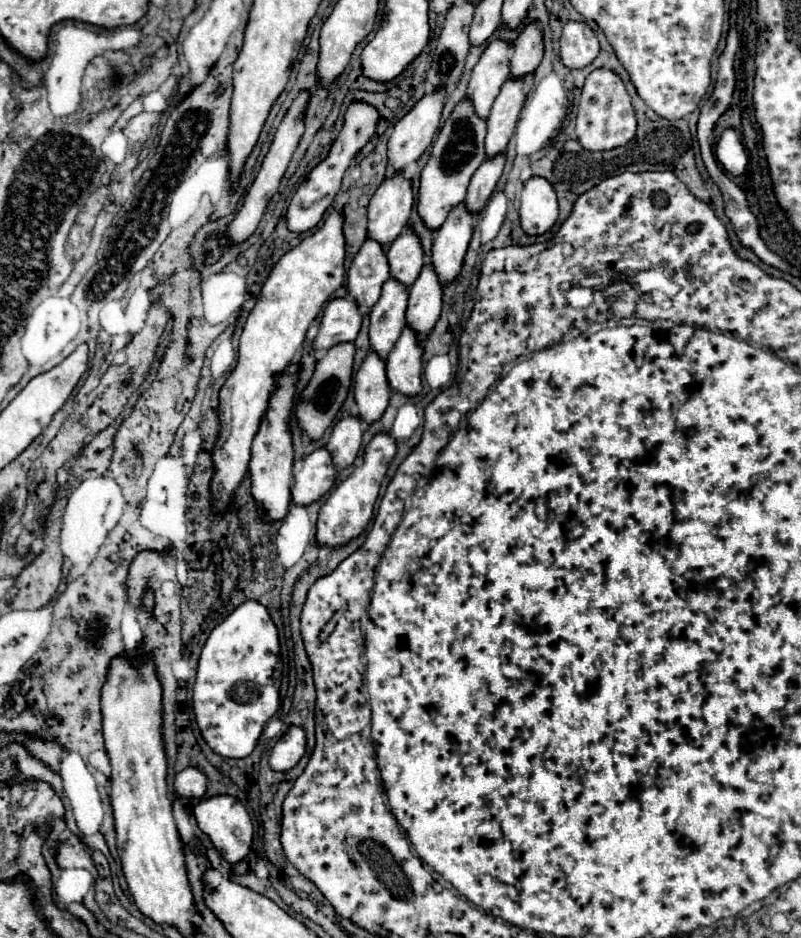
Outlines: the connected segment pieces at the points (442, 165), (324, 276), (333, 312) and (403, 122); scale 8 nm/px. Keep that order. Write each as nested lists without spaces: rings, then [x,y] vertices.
[[[465,96],[451,112],[451,116],[445,120],[443,128],[437,134],[437,140],[433,142],[429,160],[421,172],[421,186],[419,186],[419,214],[423,218],[423,222],[427,224],[427,228],[437,230],[449,210],[453,206],[457,206],[459,202],[465,200],[467,194],[467,186],[471,182],[473,172],[481,166],[481,162],[485,162],[487,154],[485,154],[485,132],[487,132],[487,120],[479,118],[475,114],[475,106],[473,102]]]
[[[335,208],[323,228],[313,236],[307,236],[301,244],[289,250],[273,266],[267,282],[261,288],[255,308],[251,310],[247,324],[241,334],[239,360],[225,386],[221,388],[219,420],[221,432],[213,450],[215,478],[213,478],[213,498],[219,512],[229,504],[233,490],[241,484],[247,464],[251,460],[251,440],[257,434],[259,422],[267,410],[267,398],[275,388],[273,376],[283,372],[299,348],[303,346],[305,332],[309,324],[319,314],[321,306],[331,298],[331,294],[343,284],[345,278],[345,234],[343,234],[343,210]]]
[[[335,298],[323,312],[319,334],[313,340],[315,350],[327,350],[339,342],[353,342],[361,330],[363,316],[351,298]]]
[[[437,88],[431,94],[425,94],[395,124],[387,152],[389,164],[395,170],[403,170],[409,162],[417,160],[433,142],[433,136],[439,130],[445,94],[447,94],[445,88]]]

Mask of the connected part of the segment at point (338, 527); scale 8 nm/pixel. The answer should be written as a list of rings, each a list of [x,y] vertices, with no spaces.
[[[375,434],[373,440],[365,446],[363,452],[363,464],[357,466],[349,478],[345,478],[325,500],[325,504],[319,510],[319,522],[317,522],[317,540],[319,544],[327,544],[327,546],[341,546],[345,542],[349,542],[351,538],[359,536],[365,526],[369,524],[371,516],[373,516],[373,506],[375,500],[379,496],[379,488],[381,482],[385,478],[385,472],[393,460],[397,452],[397,440],[387,434]]]

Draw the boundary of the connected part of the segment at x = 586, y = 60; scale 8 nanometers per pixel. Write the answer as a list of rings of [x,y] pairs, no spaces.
[[[567,22],[563,28],[563,64],[567,68],[585,68],[597,56],[597,34],[585,22]]]

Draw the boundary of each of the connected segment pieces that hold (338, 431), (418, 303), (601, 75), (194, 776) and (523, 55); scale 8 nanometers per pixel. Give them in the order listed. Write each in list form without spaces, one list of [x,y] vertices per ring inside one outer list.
[[[343,416],[331,432],[331,438],[327,442],[327,450],[331,452],[333,464],[337,468],[345,468],[353,464],[357,458],[357,452],[361,448],[363,438],[363,422],[359,416]]]
[[[425,264],[419,278],[409,286],[409,306],[407,306],[407,324],[419,334],[419,340],[425,340],[431,328],[435,326],[441,314],[441,296],[443,284],[433,268]]]
[[[599,68],[591,72],[581,90],[577,120],[575,120],[575,132],[577,132],[577,140],[581,142],[581,146],[591,151],[610,150],[622,146],[635,136],[635,128],[637,128],[637,122],[633,114],[631,98],[621,78],[607,68]]]
[[[185,768],[175,776],[175,790],[185,798],[203,798],[207,790],[207,776],[199,768]]]
[[[529,22],[523,26],[519,38],[513,42],[511,76],[523,78],[533,72],[543,60],[543,30],[539,22]]]

